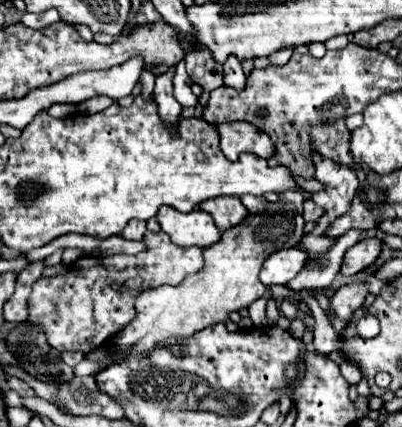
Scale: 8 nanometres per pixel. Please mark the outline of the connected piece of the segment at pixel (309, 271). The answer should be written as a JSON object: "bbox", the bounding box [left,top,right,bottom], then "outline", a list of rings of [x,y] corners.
{"bbox":[288,231,362,291],"outline":[[[350,231],[348,235],[342,235],[324,255],[310,257],[304,271],[294,281],[288,283],[288,289],[304,291],[304,289],[330,287],[336,273],[340,271],[340,263],[342,263],[346,249],[350,249],[360,239],[360,235],[362,235],[362,231]]]}

